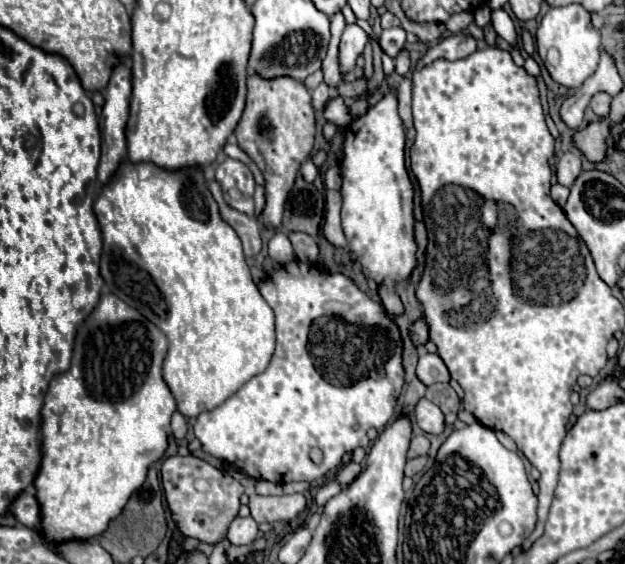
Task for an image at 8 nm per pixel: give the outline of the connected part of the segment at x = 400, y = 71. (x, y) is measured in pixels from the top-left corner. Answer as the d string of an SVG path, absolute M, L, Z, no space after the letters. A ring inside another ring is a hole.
M401 49L399 55L395 57L395 73L397 75L407 75L411 67L411 57L409 57L409 49Z

